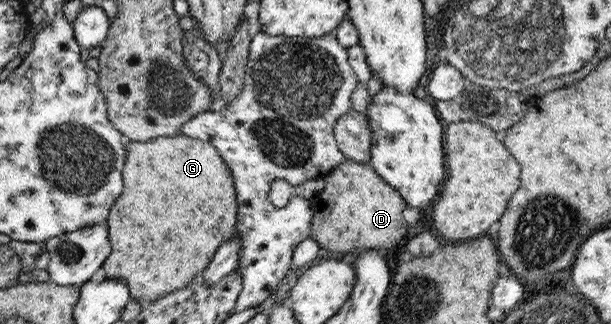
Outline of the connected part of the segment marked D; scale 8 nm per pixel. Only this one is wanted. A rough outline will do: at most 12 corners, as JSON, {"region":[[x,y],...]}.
{"region":[[345,160],[311,200],[328,252],[383,251],[406,236],[403,196]]}

